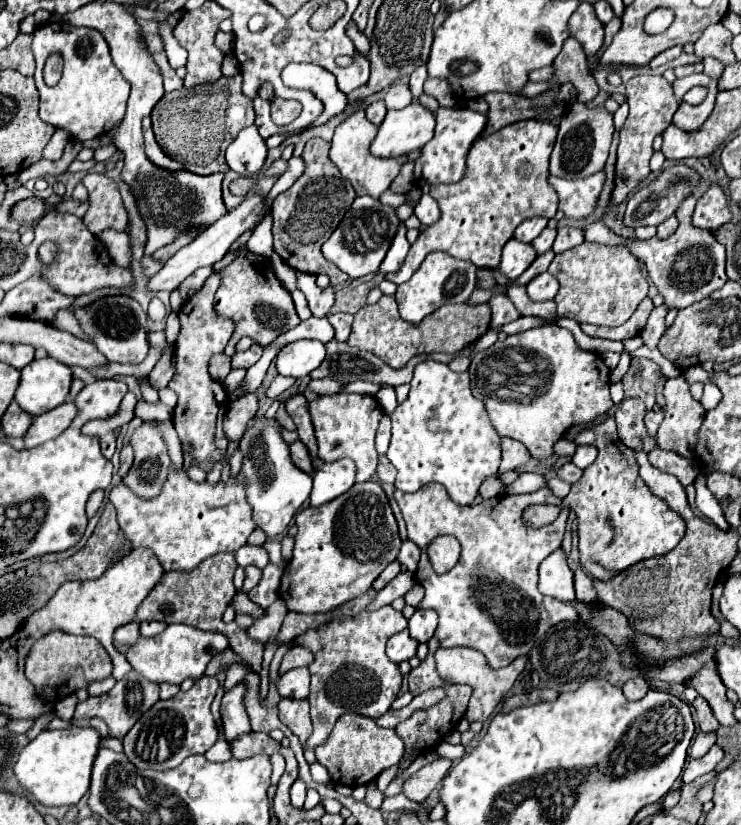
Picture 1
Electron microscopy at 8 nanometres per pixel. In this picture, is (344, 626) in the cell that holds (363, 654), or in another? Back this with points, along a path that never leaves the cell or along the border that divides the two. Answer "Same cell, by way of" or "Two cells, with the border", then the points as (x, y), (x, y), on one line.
Same cell, by way of (358, 636)

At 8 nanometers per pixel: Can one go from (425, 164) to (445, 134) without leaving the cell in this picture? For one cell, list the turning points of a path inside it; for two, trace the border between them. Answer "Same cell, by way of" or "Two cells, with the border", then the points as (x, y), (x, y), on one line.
Same cell, by way of (439, 157), (439, 150)

